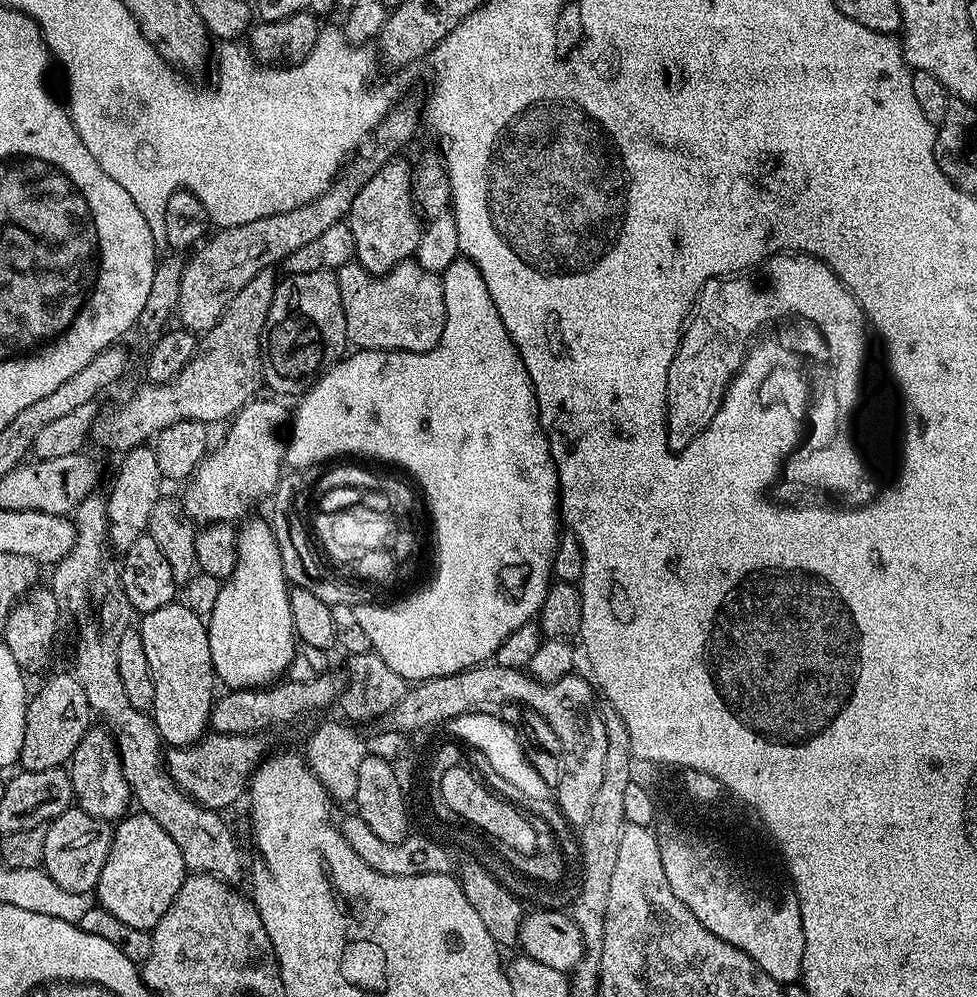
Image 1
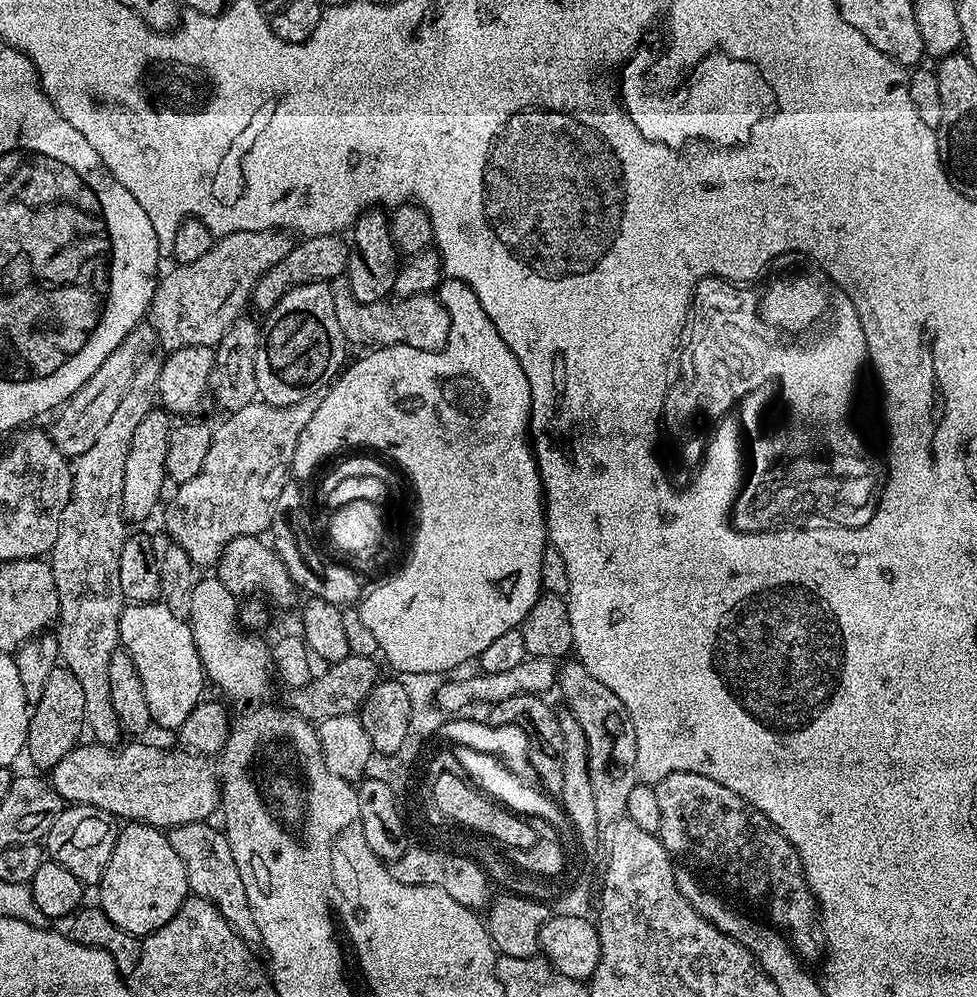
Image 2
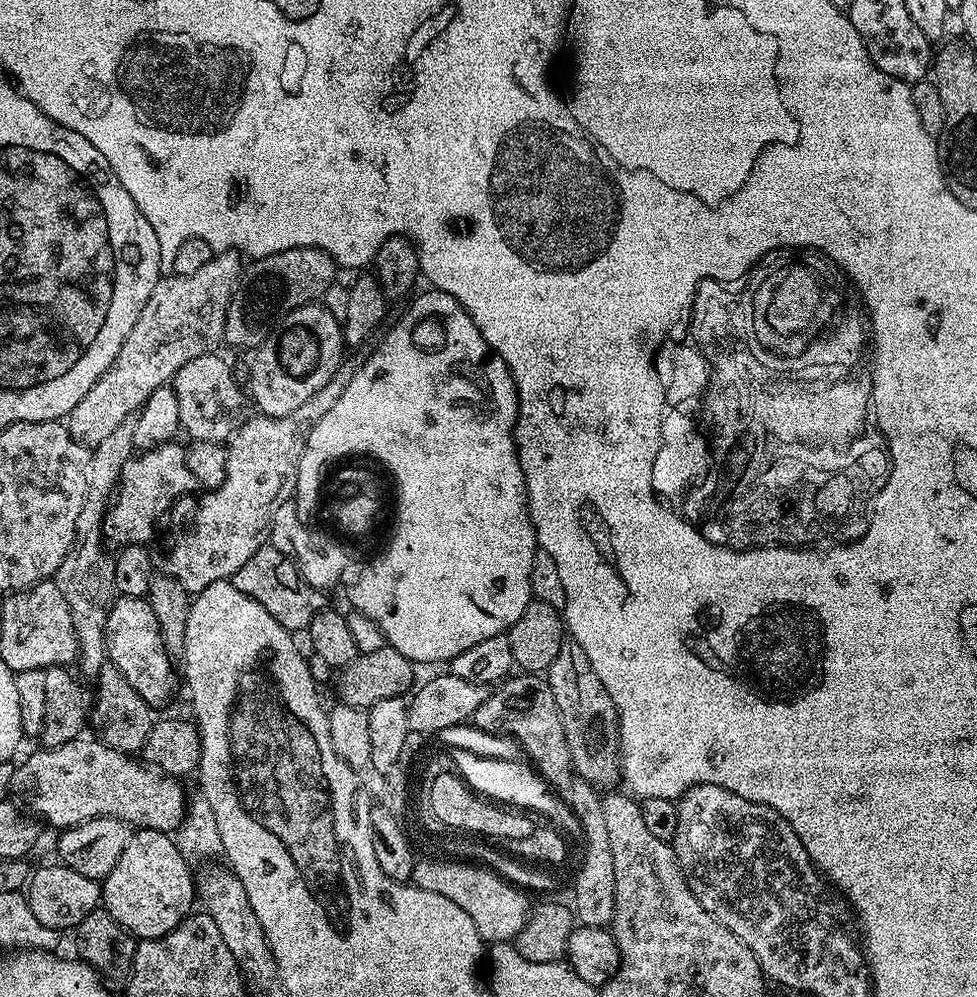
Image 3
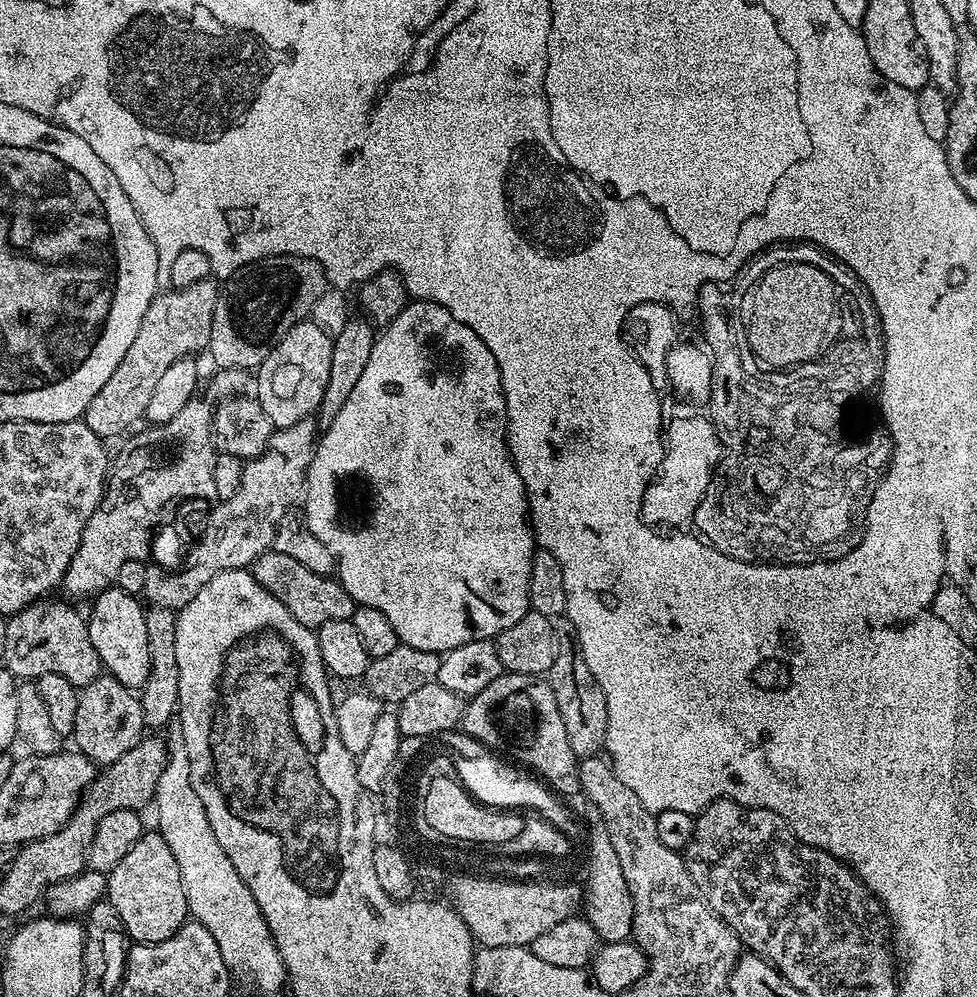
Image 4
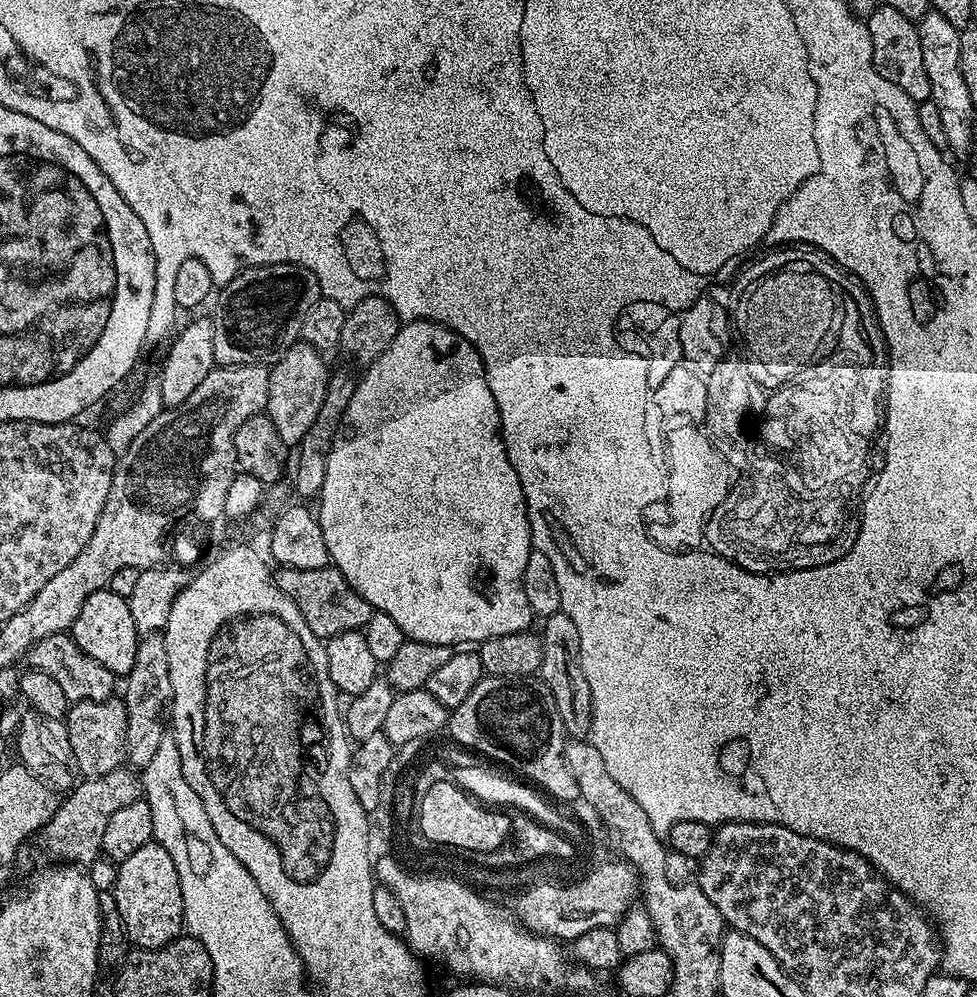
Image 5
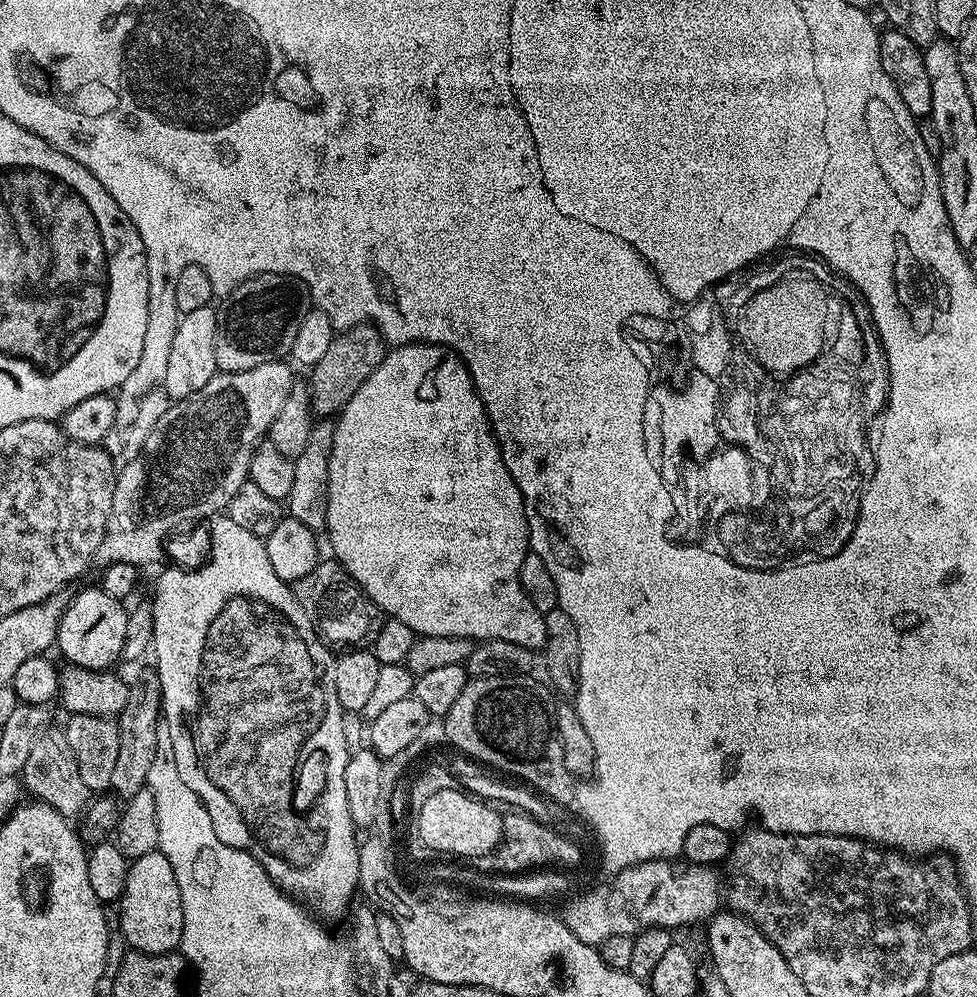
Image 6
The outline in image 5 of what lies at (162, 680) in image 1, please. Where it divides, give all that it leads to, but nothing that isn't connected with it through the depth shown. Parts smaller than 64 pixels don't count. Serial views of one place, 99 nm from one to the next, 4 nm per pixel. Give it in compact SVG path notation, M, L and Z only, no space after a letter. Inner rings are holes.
M107 590L95 592L86 598L82 610L78 610L78 618L74 618L70 635L83 652L90 654L94 662L102 662L102 666L106 666L106 670L113 672L117 678L127 677L134 666L134 654L141 640L136 633L127 599Z

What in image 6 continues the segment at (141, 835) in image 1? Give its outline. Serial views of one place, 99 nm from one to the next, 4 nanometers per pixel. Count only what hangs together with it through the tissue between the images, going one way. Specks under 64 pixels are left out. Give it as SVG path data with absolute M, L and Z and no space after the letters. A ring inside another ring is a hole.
M160 851L142 854L128 865L124 892L118 899L120 906L120 932L129 949L160 956L163 952L175 952L180 947L184 911L182 894L178 890L178 878L174 878L174 866Z

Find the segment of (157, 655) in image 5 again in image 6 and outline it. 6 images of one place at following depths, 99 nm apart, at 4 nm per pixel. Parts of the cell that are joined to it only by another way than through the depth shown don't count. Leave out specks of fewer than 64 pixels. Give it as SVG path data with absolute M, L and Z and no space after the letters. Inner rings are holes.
M148 674L148 676L142 677L141 680L135 681L133 679L131 683L129 683L128 701L126 702L126 706L123 708L123 710L120 711L118 723L120 726L120 733L118 734L118 762L114 762L114 774L112 775L112 783L110 788L113 793L121 792L121 797L127 798L129 796L133 796L134 794L138 794L138 790L147 785L148 775L150 774L150 762L154 762L154 750L158 746L158 726L160 723L162 723L162 705L160 703L160 682L156 679L155 675Z

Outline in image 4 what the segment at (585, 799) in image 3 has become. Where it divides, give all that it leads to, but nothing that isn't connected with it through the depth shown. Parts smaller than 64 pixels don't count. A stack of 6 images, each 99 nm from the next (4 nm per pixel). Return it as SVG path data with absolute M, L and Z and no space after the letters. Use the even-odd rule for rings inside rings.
M595 806L588 809L587 827L592 827L592 837L588 840L588 881L582 884L582 915L594 926L597 937L603 943L613 944L629 939L634 922L634 900L630 886L626 886L626 877L622 875L622 865L618 863L618 854L614 854L614 845L610 843L610 834L606 834L602 818Z

